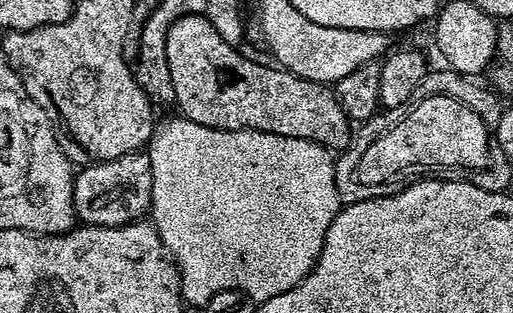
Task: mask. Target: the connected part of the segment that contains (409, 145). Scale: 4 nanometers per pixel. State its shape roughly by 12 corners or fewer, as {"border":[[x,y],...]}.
{"border":[[448,95],[374,138],[357,181],[412,166],[477,171],[489,127]]}

